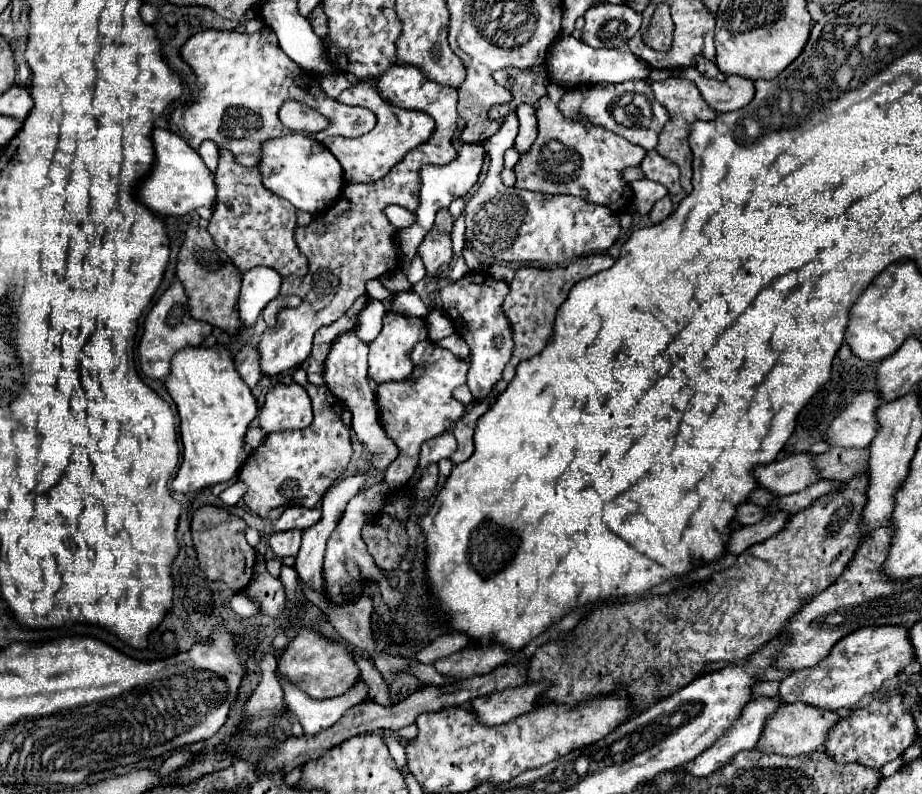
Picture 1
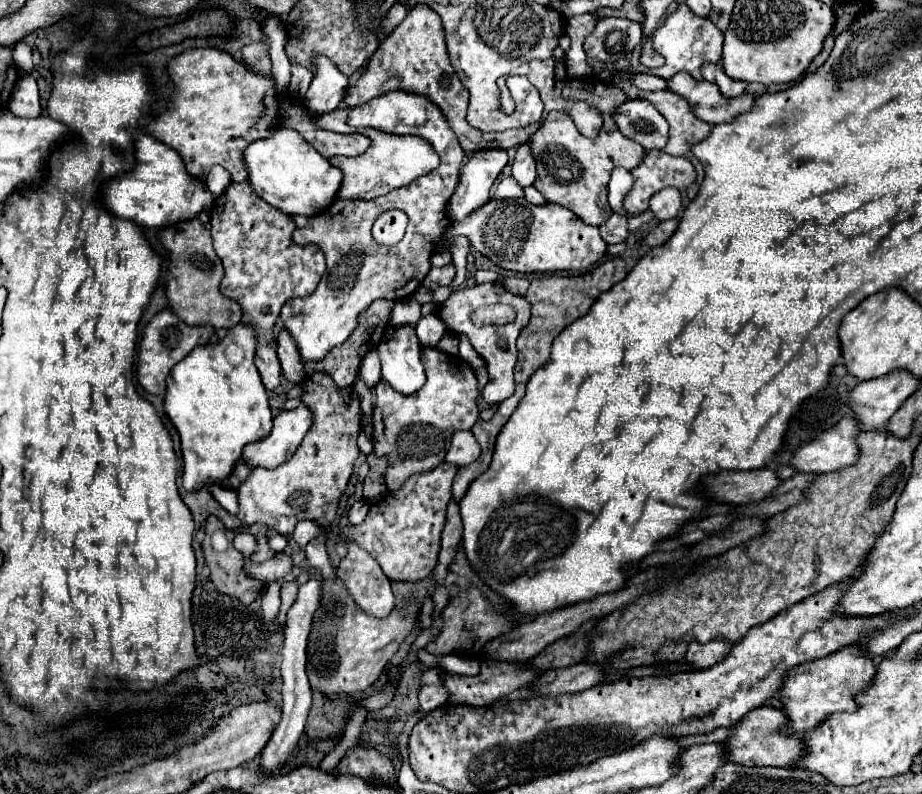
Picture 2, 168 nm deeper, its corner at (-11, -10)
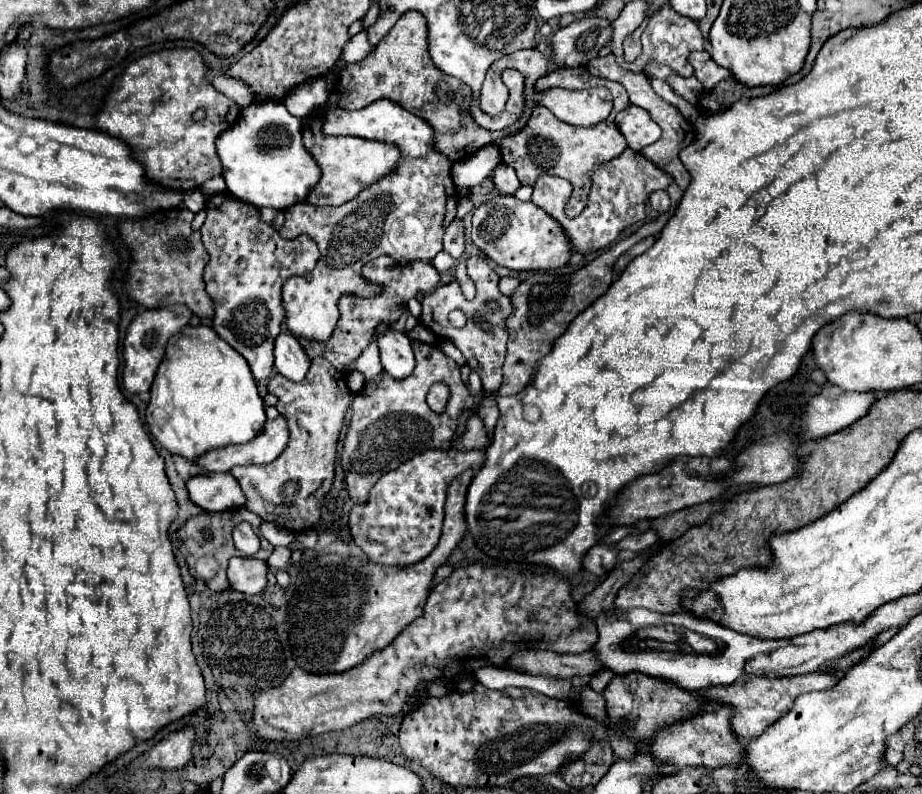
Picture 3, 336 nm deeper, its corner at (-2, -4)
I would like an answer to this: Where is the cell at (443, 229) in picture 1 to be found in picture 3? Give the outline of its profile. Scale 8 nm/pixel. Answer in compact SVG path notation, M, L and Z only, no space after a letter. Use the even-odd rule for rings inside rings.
M379 256L379 258L371 260L371 262L367 262L363 266L363 276L367 280L371 280L371 282L383 284L385 286L383 294L379 294L379 296L375 296L371 300L357 298L357 296L343 296L339 300L341 318L337 322L337 328L335 328L335 334L331 336L331 340L325 342L325 344L301 340L301 346L303 346L303 350L305 350L305 354L309 358L323 356L339 372L345 372L349 368L349 364L355 362L361 356L361 352L369 346L371 336L373 336L373 332L375 332L375 328L377 328L379 322L387 322L387 324L395 322L401 316L401 304L403 302L407 302L409 298L413 298L417 292L429 292L439 282L439 272L435 270L435 266L431 262L397 264L397 262L393 262L391 256Z

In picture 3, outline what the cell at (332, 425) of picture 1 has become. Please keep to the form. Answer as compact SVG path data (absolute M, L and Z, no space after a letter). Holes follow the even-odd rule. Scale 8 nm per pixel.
M313 358L307 376L301 382L291 382L281 374L275 374L267 388L279 398L279 414L287 418L291 432L289 444L275 462L265 466L235 466L231 474L247 496L245 508L259 514L265 522L273 522L291 532L315 528L335 478L337 442L345 412L353 400L353 394L347 388L347 374L339 374L325 358Z

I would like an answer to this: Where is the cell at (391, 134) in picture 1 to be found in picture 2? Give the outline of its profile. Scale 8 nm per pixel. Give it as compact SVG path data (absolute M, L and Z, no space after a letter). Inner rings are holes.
M336 108L334 112L328 112L324 116L316 116L316 124L320 124L320 126L326 124L326 128L334 130L334 132L364 134L372 140L372 144L366 150L366 154L362 154L362 156L356 156L356 158L334 156L334 158L330 158L330 162L336 168L340 168L342 174L344 174L344 180L340 184L340 190L338 190L336 198L342 198L342 200L374 200L378 196L388 194L394 188L406 186L412 180L416 180L420 176L426 176L428 172L432 172L438 166L438 156L426 140L422 140L418 136L386 134L386 132L378 132L374 128L353 128L346 124L346 112L348 112L348 108L344 108L344 110Z

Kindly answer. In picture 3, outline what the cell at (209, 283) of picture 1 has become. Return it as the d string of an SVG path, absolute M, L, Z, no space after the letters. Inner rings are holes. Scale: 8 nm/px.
M185 206L161 210L139 220L125 220L119 230L125 244L133 250L133 264L129 266L125 292L145 308L163 308L171 304L185 304L199 318L213 318L215 302L205 292L203 270L209 254L201 242L199 232L191 228L193 212Z

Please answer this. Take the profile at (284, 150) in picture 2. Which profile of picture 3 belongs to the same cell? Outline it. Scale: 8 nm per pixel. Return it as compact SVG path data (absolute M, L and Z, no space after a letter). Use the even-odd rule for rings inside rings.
M257 100L247 108L243 108L239 122L231 130L227 130L227 134L221 134L217 142L219 158L223 162L223 178L227 182L227 192L257 208L271 206L285 210L305 200L321 180L321 168L315 162L315 158L311 158L311 154L305 150L301 140L301 130L303 130L303 120L291 116L285 104L279 100Z

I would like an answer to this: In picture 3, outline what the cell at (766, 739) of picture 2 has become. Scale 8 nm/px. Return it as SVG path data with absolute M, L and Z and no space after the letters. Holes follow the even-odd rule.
M719 706L715 710L701 712L699 716L667 726L665 730L659 730L659 734L653 740L651 754L659 754L659 758L671 758L675 762L675 772L685 766L707 766L707 768L717 768L717 766L727 766L727 764L741 764L743 754L747 754L743 742L737 738L731 726L731 716L733 716L731 706Z

